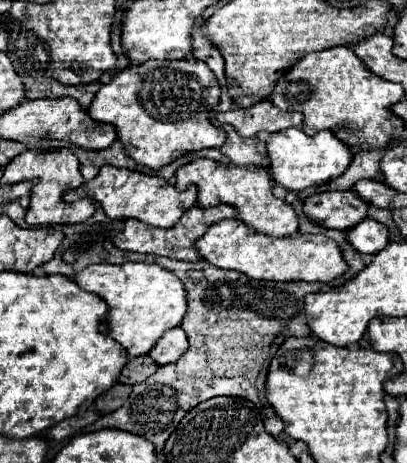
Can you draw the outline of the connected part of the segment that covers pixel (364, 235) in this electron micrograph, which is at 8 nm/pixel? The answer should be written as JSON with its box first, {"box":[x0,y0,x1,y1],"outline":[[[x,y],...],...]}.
{"box":[347,218,389,254],"outline":[[[365,218],[347,232],[347,240],[363,254],[377,254],[389,244],[389,228],[373,218]]]}

